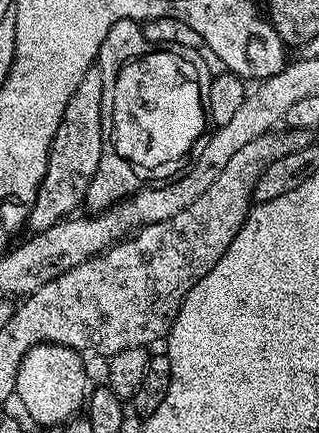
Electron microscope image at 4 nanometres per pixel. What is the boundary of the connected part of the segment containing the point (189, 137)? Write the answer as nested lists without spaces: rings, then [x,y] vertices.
[[[132,19],[116,21],[116,25],[108,29],[108,37],[104,37],[104,45],[100,45],[98,50],[97,62],[118,64],[114,72],[107,74],[102,81],[102,90],[108,93],[102,101],[102,156],[86,190],[85,202],[85,206],[94,213],[135,195],[155,181],[169,180],[187,170],[192,153],[199,150],[208,131],[204,92],[212,78],[211,64],[207,63],[201,50],[148,41],[141,26]]]

